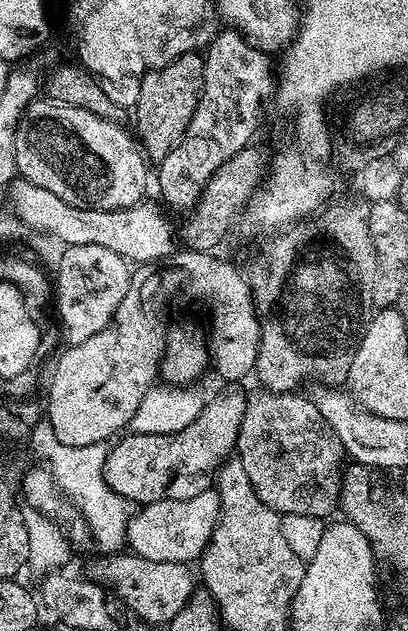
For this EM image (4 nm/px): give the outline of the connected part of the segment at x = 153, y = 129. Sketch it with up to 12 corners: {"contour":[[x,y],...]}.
{"contour":[[186,53],[139,77],[138,144],[158,163],[197,111],[203,59]]}

